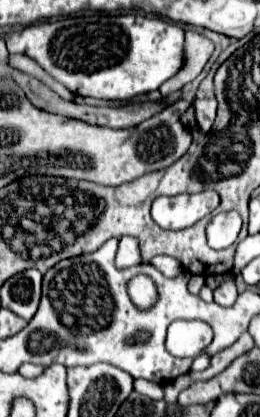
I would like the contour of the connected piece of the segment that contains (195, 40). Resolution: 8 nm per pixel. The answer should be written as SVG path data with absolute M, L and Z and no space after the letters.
M188 30L186 32L186 42L184 42L184 66L180 68L178 74L174 74L170 80L166 80L162 86L160 86L160 93L163 97L167 97L192 82L204 68L204 64L208 62L208 58L212 56L212 50L214 50L214 44L194 32L194 30Z

